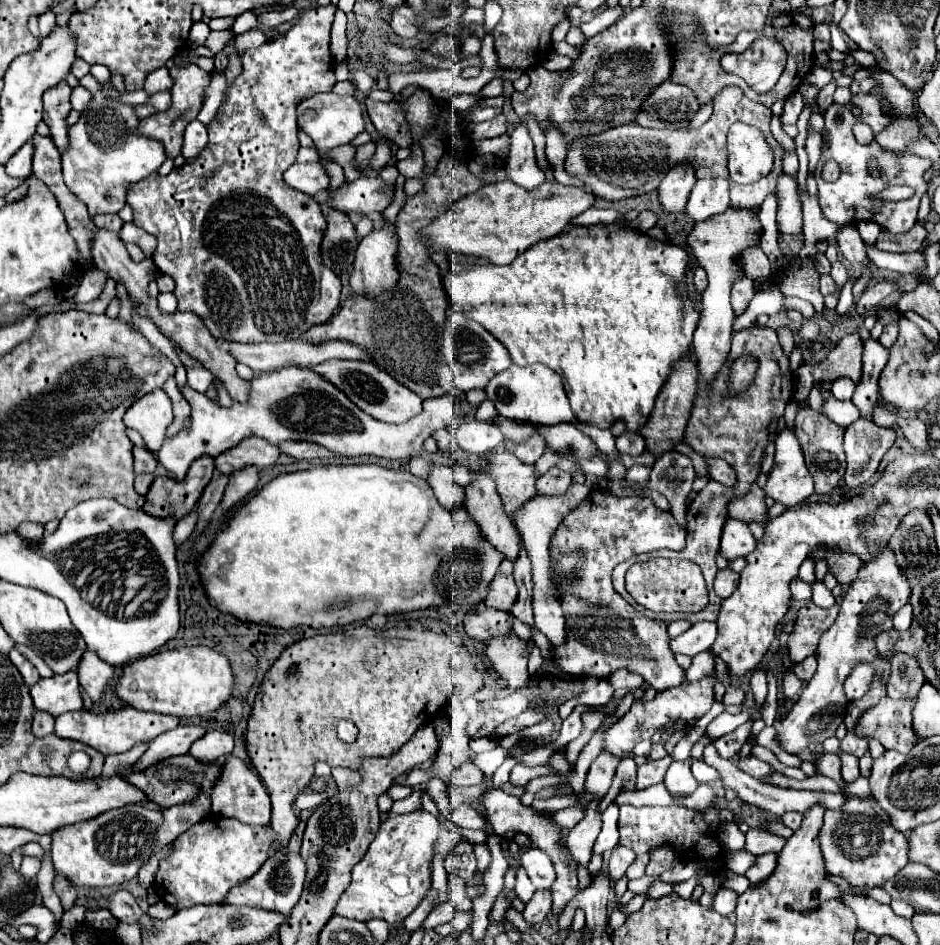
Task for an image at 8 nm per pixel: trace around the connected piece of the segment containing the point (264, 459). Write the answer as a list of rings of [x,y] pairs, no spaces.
[[[253,436],[253,438],[241,440],[241,444],[237,444],[237,448],[229,448],[229,452],[223,452],[221,456],[217,456],[213,460],[221,474],[233,474],[235,470],[241,470],[249,464],[253,464],[261,470],[269,468],[277,462],[279,454],[281,452],[277,446]]]

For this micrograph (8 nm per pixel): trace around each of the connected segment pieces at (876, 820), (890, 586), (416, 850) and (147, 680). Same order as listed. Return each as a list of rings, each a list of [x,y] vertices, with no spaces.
[[[847,796],[841,808],[825,812],[825,822],[821,828],[819,842],[821,842],[821,852],[823,852],[827,872],[833,876],[841,876],[849,884],[859,888],[883,886],[885,880],[895,876],[907,864],[907,838],[901,832],[897,832],[891,824],[885,824],[881,816],[873,810],[871,802],[861,802],[861,798],[857,796]]]
[[[885,546],[875,556],[875,560],[865,562],[865,566],[859,570],[857,580],[843,594],[841,610],[835,624],[819,640],[817,648],[819,666],[815,676],[807,682],[807,686],[799,694],[789,716],[783,722],[775,720],[773,724],[779,734],[783,750],[787,750],[789,754],[797,750],[807,750],[809,744],[823,742],[835,734],[837,726],[845,718],[845,710],[849,704],[849,698],[845,696],[843,690],[845,678],[851,674],[851,670],[857,664],[873,662],[879,658],[875,638],[881,632],[893,630],[893,616],[903,604],[907,604],[909,592],[911,592],[909,580],[901,576],[899,566],[895,562],[895,554],[891,552],[889,546]]]
[[[425,810],[411,814],[389,812],[365,858],[355,864],[353,880],[337,902],[337,914],[361,922],[381,918],[389,924],[401,924],[431,888],[431,858],[435,848],[435,830],[439,828],[439,820]]]
[[[207,646],[165,650],[145,658],[137,658],[123,668],[123,674],[115,684],[117,698],[121,698],[135,710],[171,714],[177,718],[203,716],[217,710],[231,698],[231,690],[233,672],[229,660]]]

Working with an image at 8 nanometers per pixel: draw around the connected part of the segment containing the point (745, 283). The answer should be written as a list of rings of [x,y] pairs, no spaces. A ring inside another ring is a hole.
[[[741,278],[735,282],[733,292],[731,292],[731,304],[733,304],[735,316],[741,316],[747,310],[753,294],[755,294],[755,288],[753,288],[753,282],[749,278]]]

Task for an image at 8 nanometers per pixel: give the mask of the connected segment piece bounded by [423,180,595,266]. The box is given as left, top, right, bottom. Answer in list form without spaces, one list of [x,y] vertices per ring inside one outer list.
[[[511,180],[481,186],[477,192],[457,200],[443,216],[433,220],[423,232],[433,246],[431,250],[461,252],[467,256],[487,258],[493,264],[509,264],[529,246],[563,232],[569,222],[593,206],[595,194],[585,188],[563,186],[557,180],[543,182],[535,190],[525,190]]]

